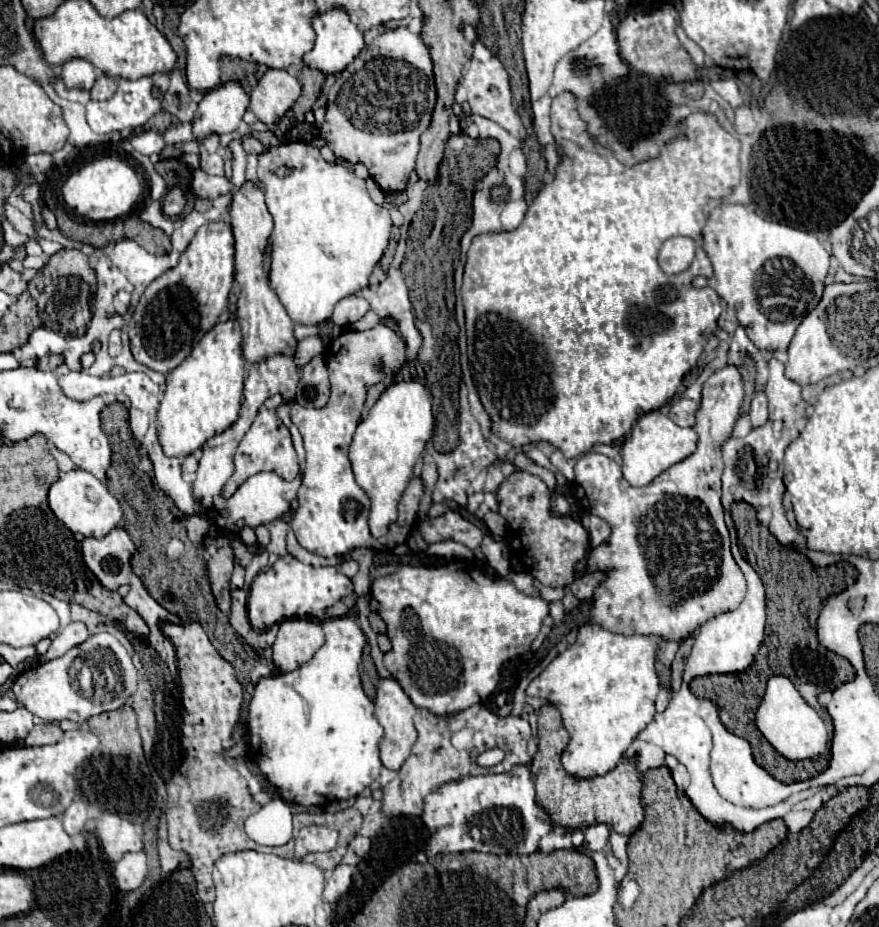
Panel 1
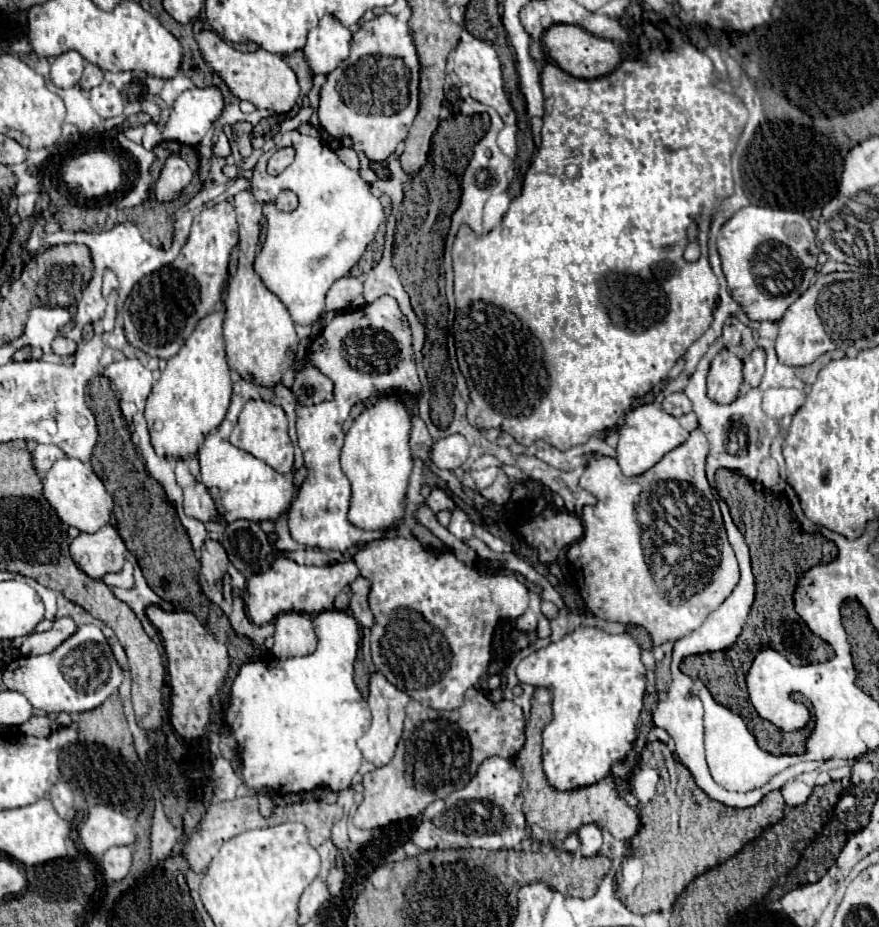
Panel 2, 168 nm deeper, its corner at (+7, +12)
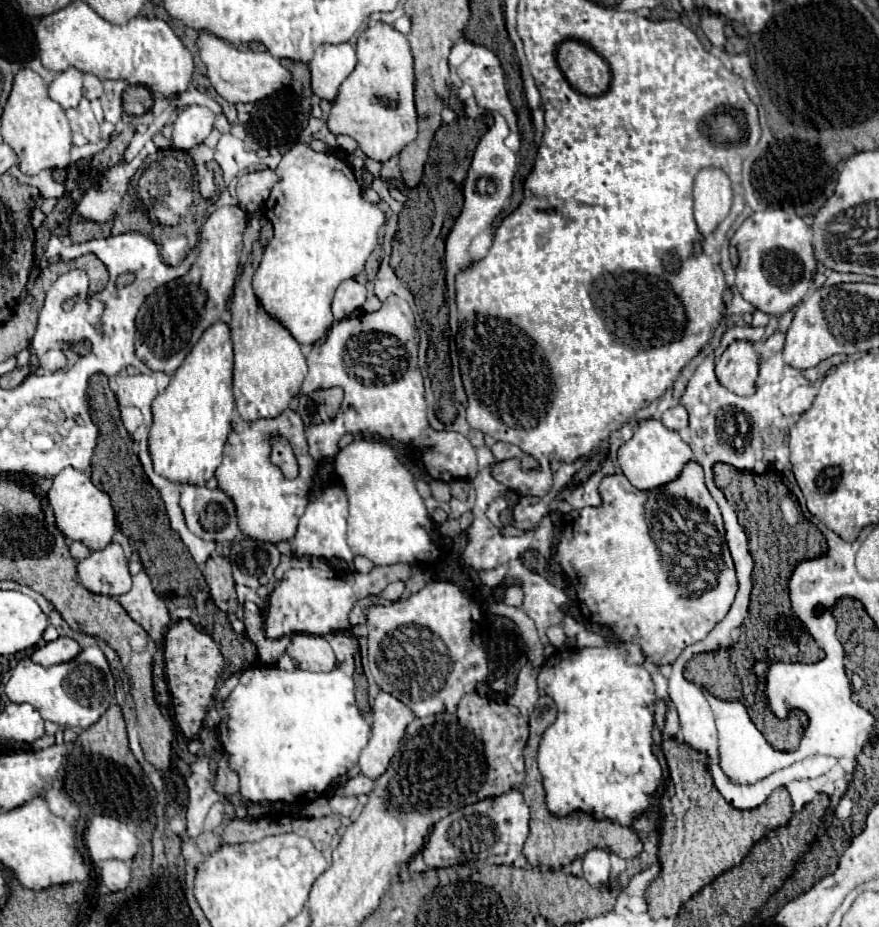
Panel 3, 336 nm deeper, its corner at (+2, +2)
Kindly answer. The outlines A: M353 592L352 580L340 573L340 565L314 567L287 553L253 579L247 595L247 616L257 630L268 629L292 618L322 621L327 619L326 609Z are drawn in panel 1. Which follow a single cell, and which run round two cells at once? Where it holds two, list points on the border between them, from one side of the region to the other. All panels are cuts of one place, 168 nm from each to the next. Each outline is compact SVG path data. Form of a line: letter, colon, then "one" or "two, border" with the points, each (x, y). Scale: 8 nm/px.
A: one

